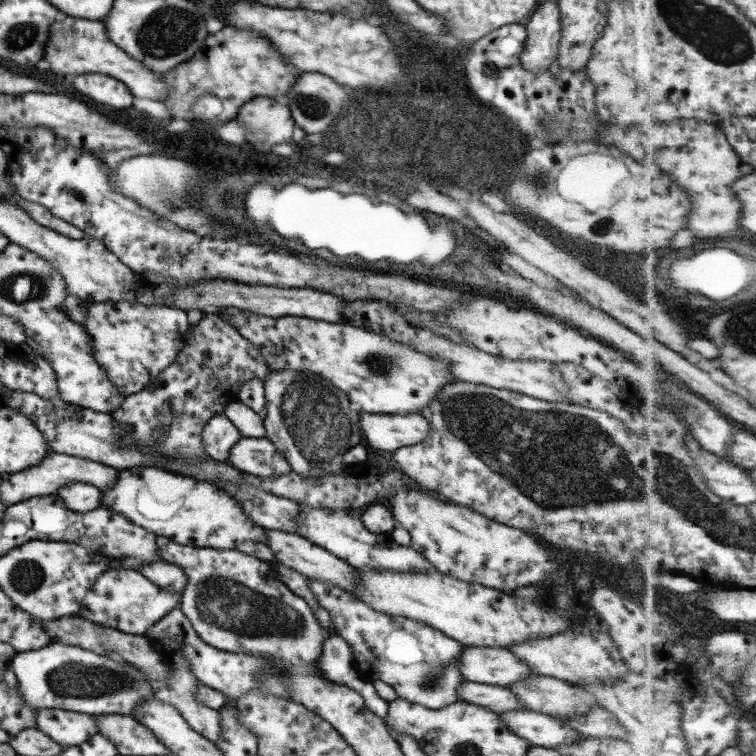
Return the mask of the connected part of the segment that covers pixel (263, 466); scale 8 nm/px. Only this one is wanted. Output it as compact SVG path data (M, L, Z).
M242 436L230 448L225 463L261 479L281 476L290 471L285 457L266 437L255 439Z

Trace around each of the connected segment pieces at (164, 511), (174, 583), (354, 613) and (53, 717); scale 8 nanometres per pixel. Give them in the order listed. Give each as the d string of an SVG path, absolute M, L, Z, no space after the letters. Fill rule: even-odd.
M138 466L118 471L116 479L101 493L99 506L114 510L135 526L156 536L163 536L183 546L238 550L259 560L275 563L273 553L266 544L266 529L249 520L244 512L241 514L241 507L237 506L235 499L213 482L197 481L155 467Z
M159 560L148 565L141 565L137 571L159 589L169 593L179 593L187 582L181 567L169 564L167 561Z
M308 580L309 591L329 614L332 633L349 645L361 680L369 683L380 680L393 687L397 697L423 708L439 709L458 701L455 688L459 688L463 678L455 664L463 652L461 643L426 624L379 613L333 584Z
M55 708L37 711L35 728L62 747L77 746L97 732L92 716Z

